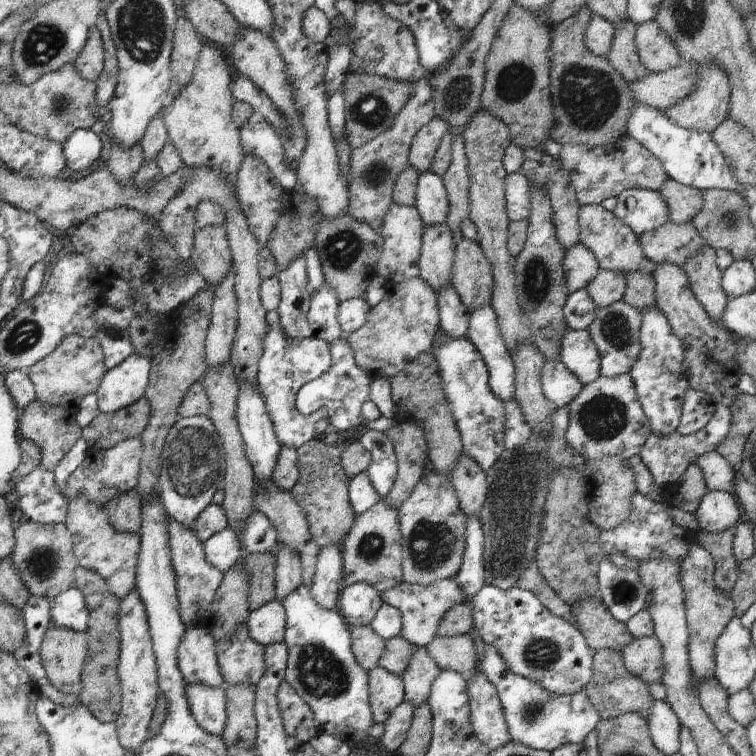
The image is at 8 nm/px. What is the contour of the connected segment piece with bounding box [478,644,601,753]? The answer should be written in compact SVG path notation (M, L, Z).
M484 644L482 648L484 648L484 658L478 669L498 692L511 741L538 751L552 753L564 744L582 743L588 734L596 729L601 719L585 690L572 695L549 692L540 684L510 672L494 646Z

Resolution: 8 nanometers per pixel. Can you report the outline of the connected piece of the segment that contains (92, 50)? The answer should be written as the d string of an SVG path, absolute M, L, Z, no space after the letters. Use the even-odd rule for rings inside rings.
M96 27L91 28L86 44L73 62L73 65L82 75L82 78L94 83L102 74L104 59L105 50L100 31Z

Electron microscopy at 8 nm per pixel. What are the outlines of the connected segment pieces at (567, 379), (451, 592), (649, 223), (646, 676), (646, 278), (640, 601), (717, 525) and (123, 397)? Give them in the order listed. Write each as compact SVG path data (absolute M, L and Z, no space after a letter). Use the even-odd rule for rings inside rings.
M547 361L540 370L540 386L546 399L557 408L569 406L583 384L561 361Z
M455 577L433 582L428 586L402 582L390 590L381 592L381 598L384 603L396 607L401 612L401 637L418 647L425 647L432 642L446 611L449 611L455 604L465 602L463 590L458 586Z
M628 189L618 197L613 214L622 220L636 236L657 230L669 222L668 208L658 191L649 189Z
M653 635L646 638L633 638L628 646L621 651L624 666L634 676L644 683L660 683L664 674L662 662L662 646Z
M630 270L630 272L624 272L624 278L626 278L626 290L622 301L638 311L656 305L652 275L640 270Z
M605 555L596 574L598 597L615 620L627 625L634 614L645 609L648 590L636 570L616 568Z
M707 491L698 502L695 518L699 528L707 532L722 532L739 523L738 501L723 491Z
M134 352L118 366L108 369L95 392L98 410L113 413L144 397L151 368L151 357Z

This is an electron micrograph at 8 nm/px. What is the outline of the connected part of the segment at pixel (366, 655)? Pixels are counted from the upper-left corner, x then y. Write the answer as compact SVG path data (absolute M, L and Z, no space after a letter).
M349 625L348 630L351 634L351 649L357 663L365 671L378 667L387 640L376 634L370 625L363 627Z

